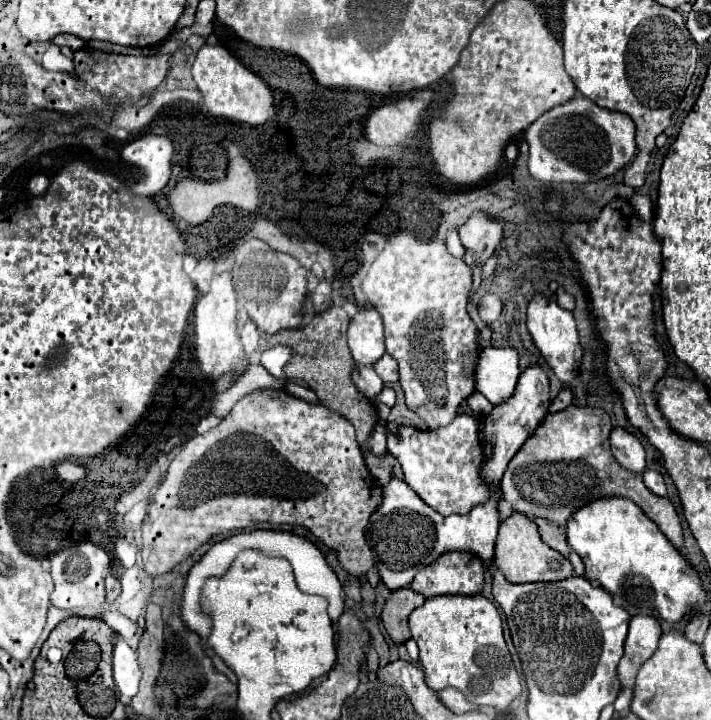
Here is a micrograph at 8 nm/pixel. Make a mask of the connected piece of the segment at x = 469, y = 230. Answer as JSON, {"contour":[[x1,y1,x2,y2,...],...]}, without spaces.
{"contour":[[477,210,459,228,459,238,467,248,467,256,463,260,471,266,475,260,485,262,497,250,503,238,503,226,491,214]]}

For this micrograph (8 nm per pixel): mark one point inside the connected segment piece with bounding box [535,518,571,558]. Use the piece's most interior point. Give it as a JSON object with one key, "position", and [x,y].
{"position":[554,535]}

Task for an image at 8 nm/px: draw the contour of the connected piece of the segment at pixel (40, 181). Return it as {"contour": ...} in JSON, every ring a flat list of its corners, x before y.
{"contour":[[35,174,35,176,29,180,29,192,31,192,33,196,43,194,43,192,47,190,47,186,49,186,49,178,47,178,45,174]]}

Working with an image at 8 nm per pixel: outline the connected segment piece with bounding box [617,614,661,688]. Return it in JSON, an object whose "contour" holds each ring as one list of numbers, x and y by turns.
{"contour":[[633,616,629,624,629,634,625,640,625,654,619,662,617,674,623,688,635,686,635,676,639,668,653,656,661,638,661,626,653,616]]}

